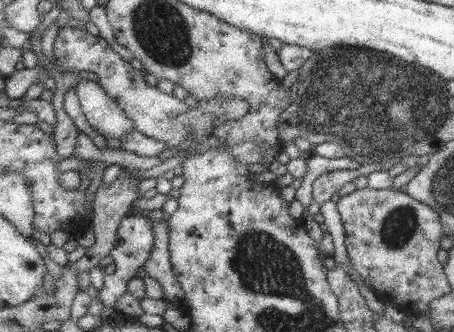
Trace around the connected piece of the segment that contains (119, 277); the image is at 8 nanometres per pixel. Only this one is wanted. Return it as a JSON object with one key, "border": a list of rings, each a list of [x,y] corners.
{"border":[[[132,214],[131,216],[126,216],[126,218],[124,217],[120,221],[120,225],[116,229],[116,243],[113,244],[112,251],[108,253],[113,260],[113,264],[115,264],[114,273],[109,278],[115,284],[102,284],[101,288],[97,290],[98,297],[105,307],[114,307],[114,301],[126,291],[126,282],[135,276],[135,271],[143,266],[143,263],[147,260],[152,245],[152,225],[144,215]]]}

